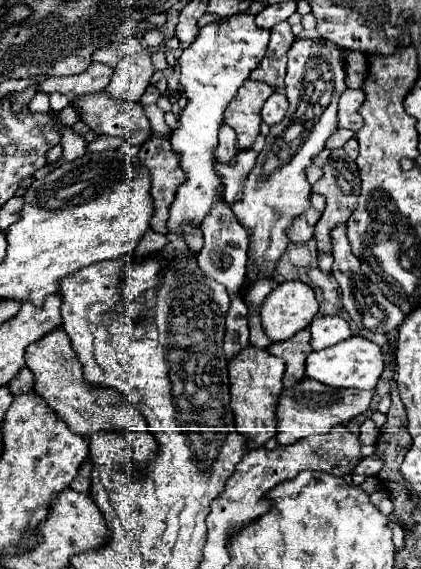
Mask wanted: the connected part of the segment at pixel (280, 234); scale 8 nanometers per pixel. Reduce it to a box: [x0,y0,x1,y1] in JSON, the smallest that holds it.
[232,40,344,272]

